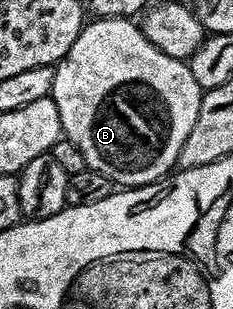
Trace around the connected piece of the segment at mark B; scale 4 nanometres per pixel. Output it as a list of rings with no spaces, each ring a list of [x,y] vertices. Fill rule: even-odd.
[[[100,18],[83,25],[76,44],[68,48],[62,61],[54,66],[51,95],[60,112],[60,124],[65,138],[84,156],[87,167],[112,180],[119,187],[149,186],[165,179],[175,169],[180,148],[196,124],[202,95],[196,76],[183,60],[165,55],[145,38],[141,25],[128,18]]]

